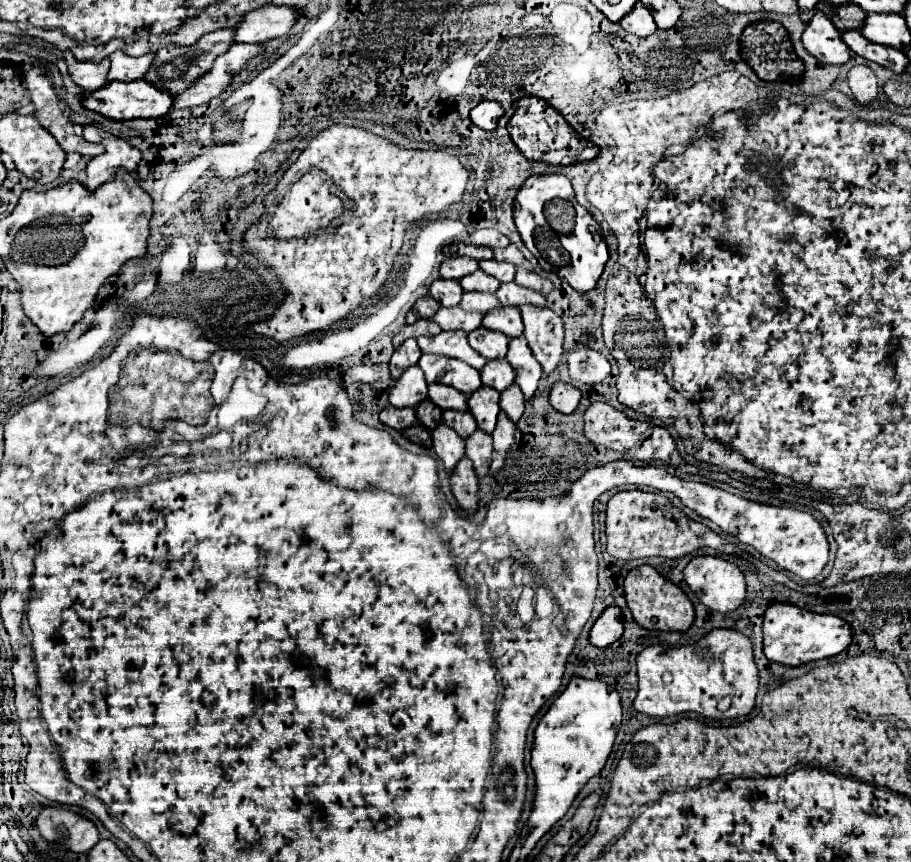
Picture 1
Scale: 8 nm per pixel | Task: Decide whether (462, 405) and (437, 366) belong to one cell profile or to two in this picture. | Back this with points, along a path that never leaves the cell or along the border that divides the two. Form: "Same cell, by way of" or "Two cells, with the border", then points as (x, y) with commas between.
Two cells, with the border (428, 384), (442, 384), (445, 386), (450, 386), (454, 389), (457, 389), (460, 393), (464, 393), (464, 395), (469, 396)

